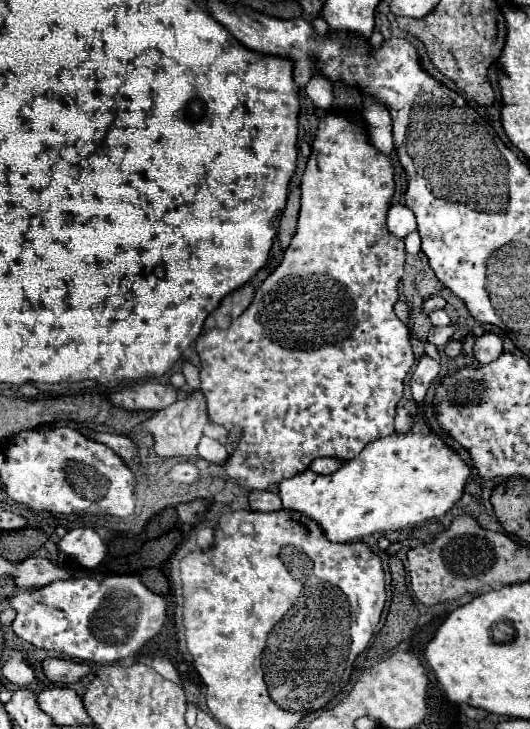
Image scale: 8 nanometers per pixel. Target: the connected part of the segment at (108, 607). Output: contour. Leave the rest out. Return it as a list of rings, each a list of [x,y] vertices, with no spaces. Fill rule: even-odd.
[[[108,576],[102,582],[92,578],[52,582],[40,590],[18,592],[10,598],[10,606],[16,608],[16,620],[12,622],[16,636],[36,648],[96,664],[136,656],[166,622],[162,596],[150,592],[136,576],[132,576],[132,582],[126,582],[126,576]],[[112,578],[116,578],[114,584]]]

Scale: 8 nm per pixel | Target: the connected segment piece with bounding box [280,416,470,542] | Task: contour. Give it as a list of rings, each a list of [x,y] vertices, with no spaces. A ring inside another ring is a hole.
[[[416,416],[416,424],[410,432],[394,432],[386,438],[370,442],[356,458],[344,462],[342,468],[332,474],[322,476],[312,470],[306,470],[302,474],[296,474],[294,478],[280,482],[280,498],[286,510],[306,514],[316,524],[320,524],[330,542],[352,542],[362,540],[364,536],[370,536],[374,532],[384,534],[392,530],[402,530],[424,520],[444,516],[462,496],[468,476],[468,464],[454,450],[450,450],[438,436],[430,434],[430,428],[422,426],[420,416]]]

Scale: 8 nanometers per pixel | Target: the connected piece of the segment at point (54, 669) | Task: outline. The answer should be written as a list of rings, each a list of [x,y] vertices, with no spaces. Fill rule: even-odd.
[[[44,658],[42,672],[54,684],[74,684],[90,672],[90,666],[66,658]]]

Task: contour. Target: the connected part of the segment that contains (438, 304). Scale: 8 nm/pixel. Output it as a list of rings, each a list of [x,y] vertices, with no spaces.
[[[430,296],[424,304],[422,304],[422,314],[430,316],[434,310],[440,310],[446,306],[446,300],[442,296]]]

